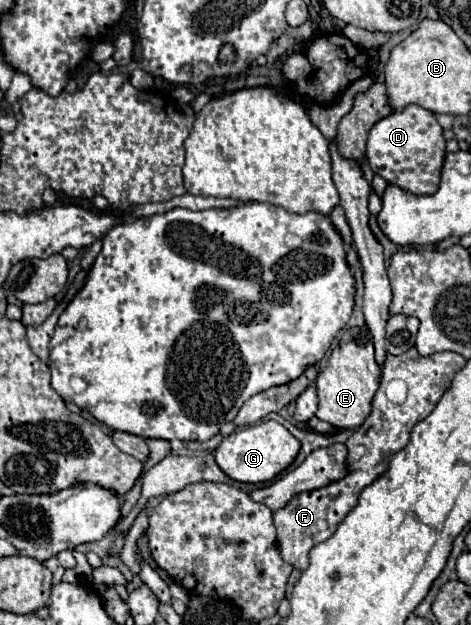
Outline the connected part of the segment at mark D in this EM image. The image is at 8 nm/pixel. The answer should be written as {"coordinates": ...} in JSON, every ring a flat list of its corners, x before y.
{"coordinates":[[409,104,399,112,391,112,369,130,365,154,373,172,383,176,389,184,397,184,413,194,433,194,439,186,445,158,445,138,441,132,433,112]]}

